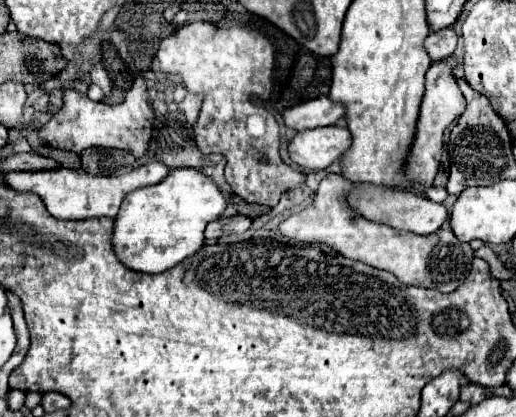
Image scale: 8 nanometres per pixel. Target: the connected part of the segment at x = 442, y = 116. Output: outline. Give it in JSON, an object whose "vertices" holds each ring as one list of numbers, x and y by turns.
{"vertices":[[458,56,440,60,440,62,432,62,432,66,426,72,426,94,422,100,422,108,420,108,420,118,418,118,418,130,416,130,416,138,414,144,410,148,410,158,406,164,408,170,408,178,414,178,416,182,430,186,434,182,434,176,438,172,440,166,440,156,442,156,442,134,444,130,466,110,466,100,456,84,456,76,454,76,454,66,460,64]]}

